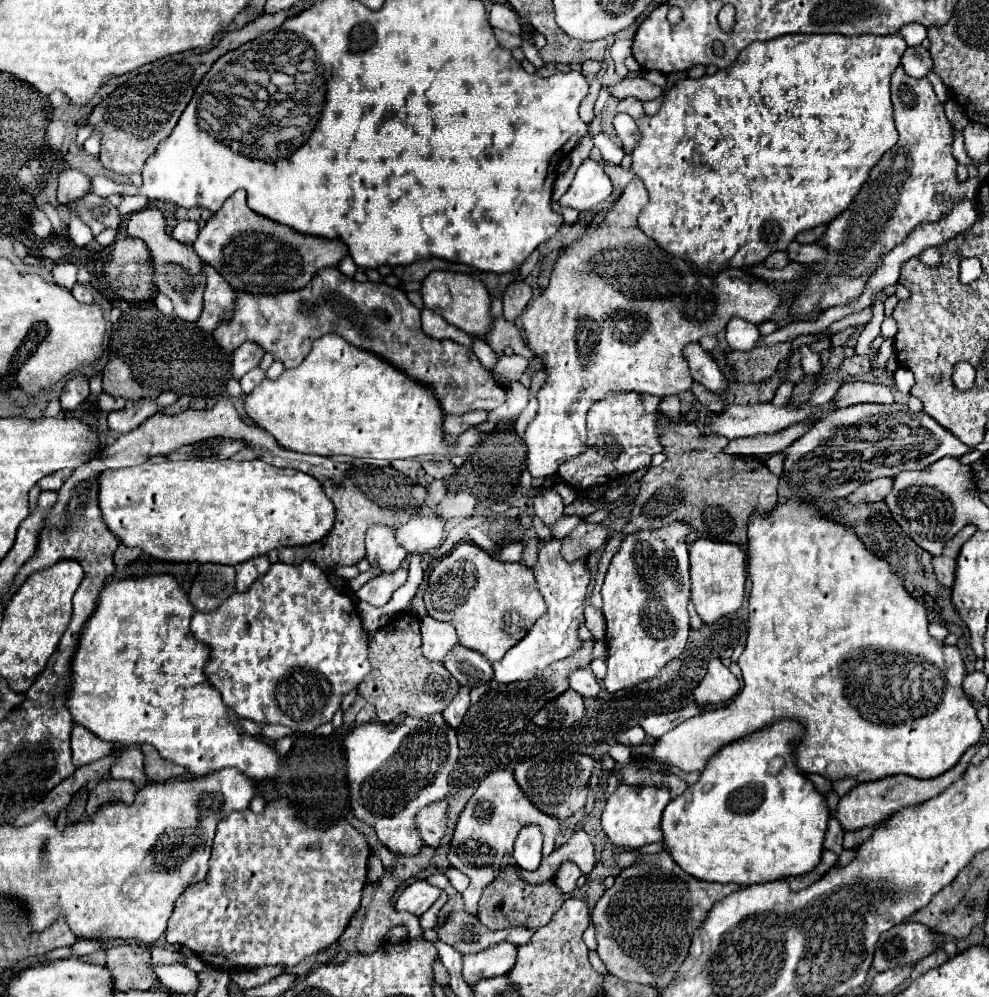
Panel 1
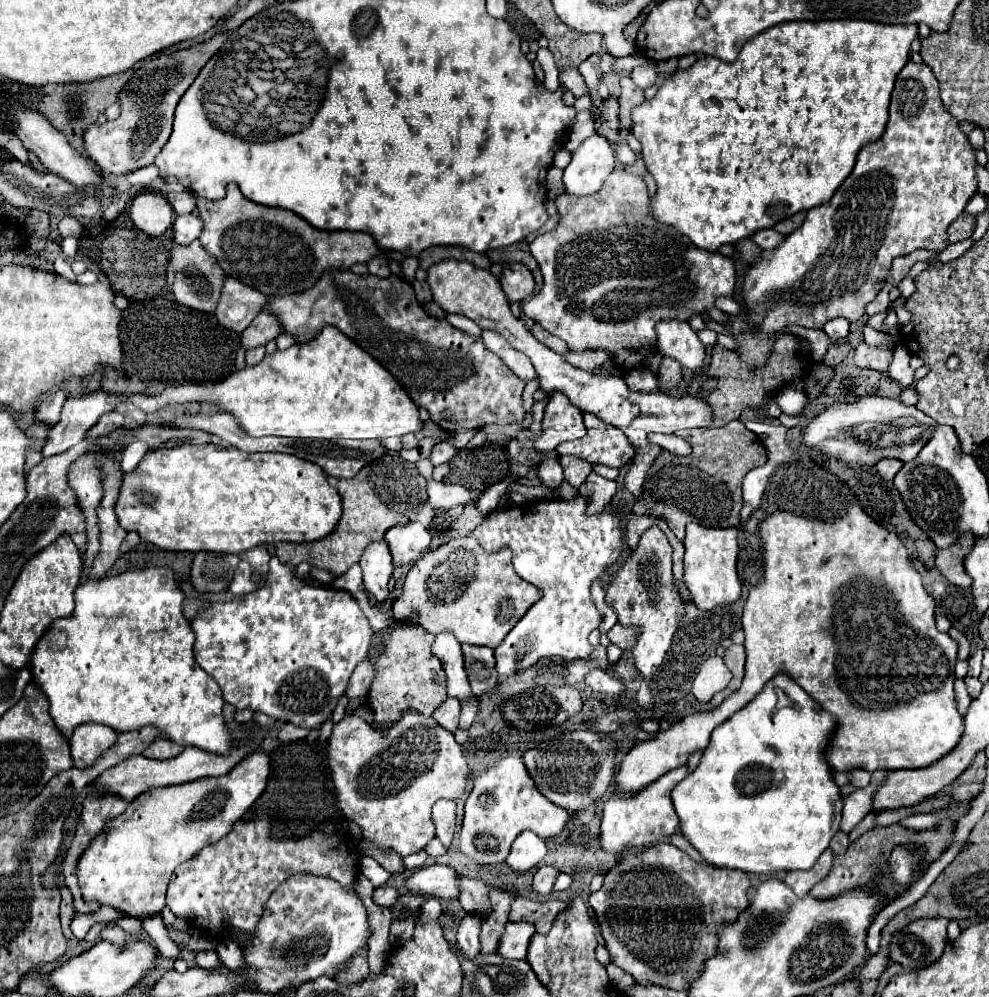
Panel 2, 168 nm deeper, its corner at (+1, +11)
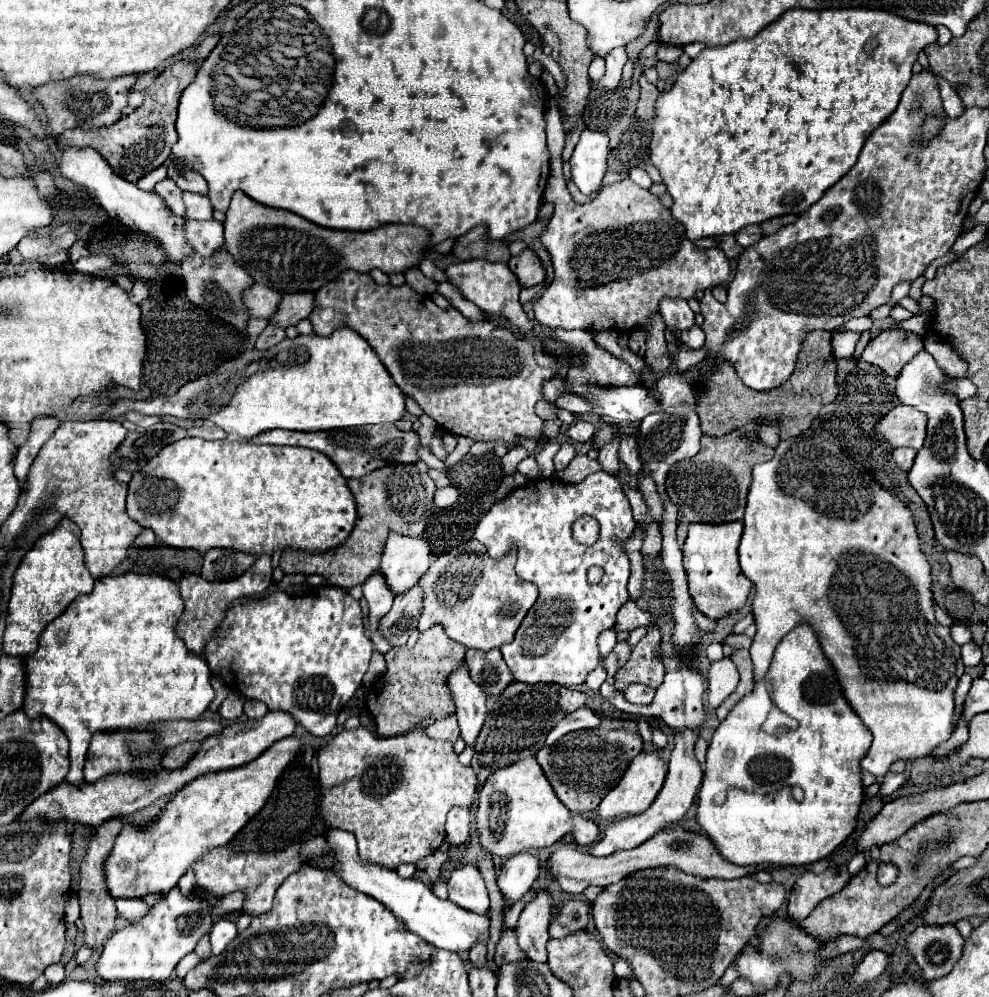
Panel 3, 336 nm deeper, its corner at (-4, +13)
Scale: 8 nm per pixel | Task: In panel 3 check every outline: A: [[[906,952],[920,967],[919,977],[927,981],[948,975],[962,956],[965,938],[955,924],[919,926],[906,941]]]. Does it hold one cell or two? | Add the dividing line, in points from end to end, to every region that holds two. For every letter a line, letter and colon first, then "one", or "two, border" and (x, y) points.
A: one

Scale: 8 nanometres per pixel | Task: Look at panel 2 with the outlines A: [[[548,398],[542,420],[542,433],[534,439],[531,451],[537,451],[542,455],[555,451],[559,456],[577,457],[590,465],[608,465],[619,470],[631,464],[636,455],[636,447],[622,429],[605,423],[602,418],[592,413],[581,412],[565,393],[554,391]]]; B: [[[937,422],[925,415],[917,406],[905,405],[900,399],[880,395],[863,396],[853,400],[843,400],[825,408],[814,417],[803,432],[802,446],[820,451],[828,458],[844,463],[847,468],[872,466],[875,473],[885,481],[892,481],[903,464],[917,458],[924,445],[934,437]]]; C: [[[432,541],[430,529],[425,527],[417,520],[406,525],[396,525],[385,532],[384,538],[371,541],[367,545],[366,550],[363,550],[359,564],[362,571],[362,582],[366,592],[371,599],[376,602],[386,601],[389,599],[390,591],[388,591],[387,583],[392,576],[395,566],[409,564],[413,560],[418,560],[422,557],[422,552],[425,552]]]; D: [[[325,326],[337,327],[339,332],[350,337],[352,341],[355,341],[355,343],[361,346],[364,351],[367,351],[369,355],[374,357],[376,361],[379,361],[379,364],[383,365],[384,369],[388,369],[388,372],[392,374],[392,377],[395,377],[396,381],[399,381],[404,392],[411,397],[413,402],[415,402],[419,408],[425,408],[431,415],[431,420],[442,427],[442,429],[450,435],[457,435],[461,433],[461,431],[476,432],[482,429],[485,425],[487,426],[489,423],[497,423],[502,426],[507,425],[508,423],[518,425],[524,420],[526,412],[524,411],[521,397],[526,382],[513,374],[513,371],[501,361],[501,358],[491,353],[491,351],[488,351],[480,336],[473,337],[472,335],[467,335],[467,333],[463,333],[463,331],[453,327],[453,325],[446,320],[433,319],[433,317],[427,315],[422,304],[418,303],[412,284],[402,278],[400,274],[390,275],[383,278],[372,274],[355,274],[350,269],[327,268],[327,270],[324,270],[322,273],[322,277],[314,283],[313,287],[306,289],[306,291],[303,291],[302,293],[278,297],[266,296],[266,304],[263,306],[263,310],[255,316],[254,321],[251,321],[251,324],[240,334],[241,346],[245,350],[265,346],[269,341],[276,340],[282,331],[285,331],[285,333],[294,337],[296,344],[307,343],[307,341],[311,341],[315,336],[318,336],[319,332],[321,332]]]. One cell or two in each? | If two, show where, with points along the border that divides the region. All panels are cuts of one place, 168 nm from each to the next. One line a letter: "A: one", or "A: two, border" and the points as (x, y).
A: two, border (584, 412), (584, 435), (574, 440), (563, 441), (555, 450)
B: two, border (904, 463), (897, 458), (888, 457), (881, 458), (872, 466)
C: two, border (384, 538), (390, 552), (394, 566)
D: two, border (263, 311), (272, 314), (278, 320), (282, 330)

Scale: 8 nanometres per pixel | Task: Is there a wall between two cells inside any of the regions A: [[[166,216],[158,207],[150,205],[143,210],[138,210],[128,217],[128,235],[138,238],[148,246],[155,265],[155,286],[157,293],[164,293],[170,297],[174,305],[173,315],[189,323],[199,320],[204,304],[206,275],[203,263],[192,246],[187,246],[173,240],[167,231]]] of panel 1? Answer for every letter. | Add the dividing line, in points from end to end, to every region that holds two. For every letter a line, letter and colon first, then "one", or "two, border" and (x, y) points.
A: one

